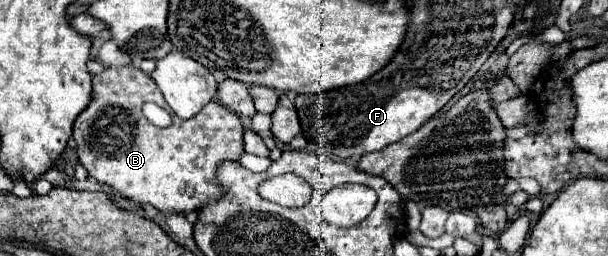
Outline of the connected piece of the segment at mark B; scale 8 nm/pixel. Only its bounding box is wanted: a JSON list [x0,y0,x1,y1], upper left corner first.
[73,65,243,213]

